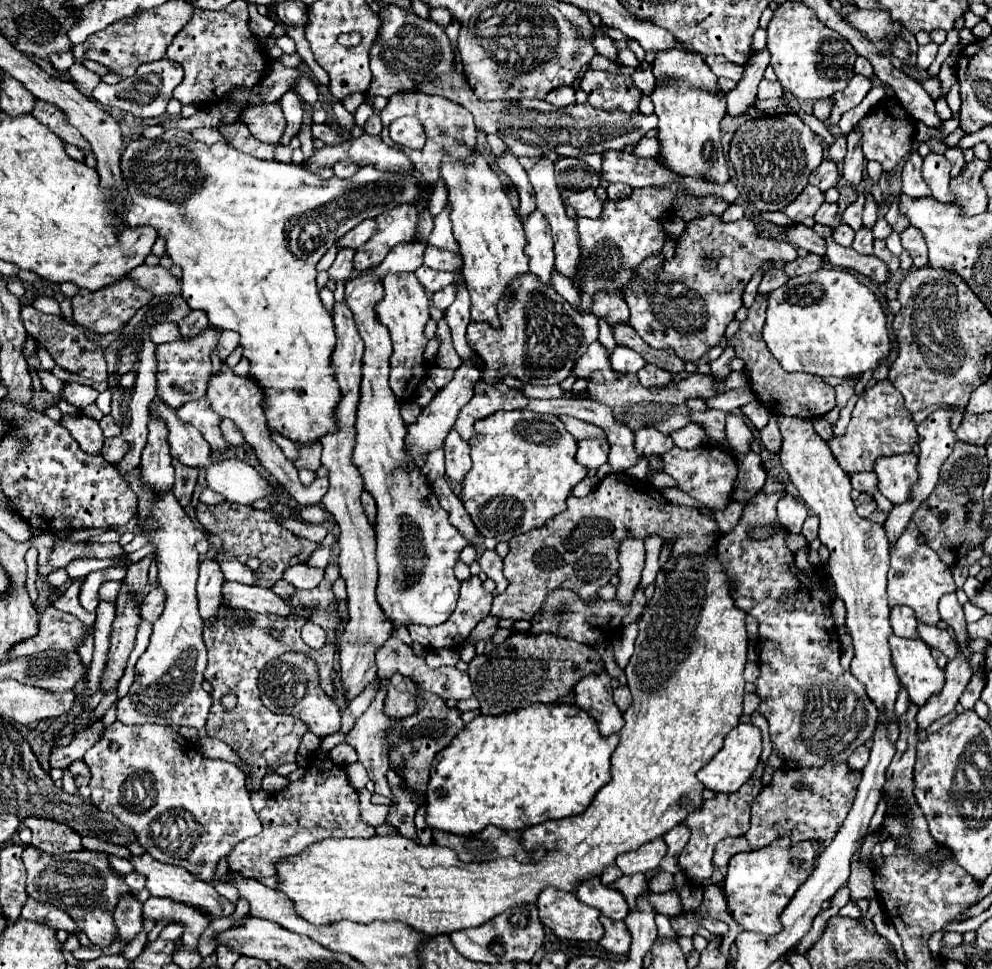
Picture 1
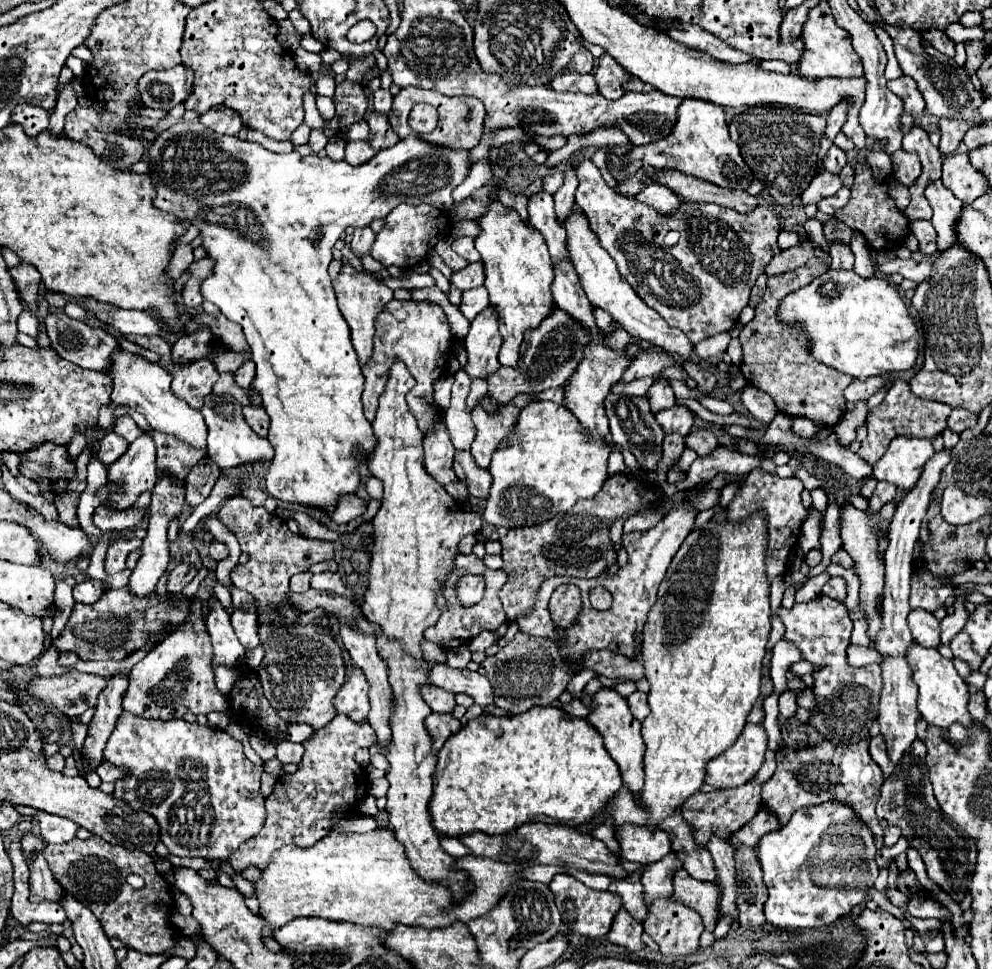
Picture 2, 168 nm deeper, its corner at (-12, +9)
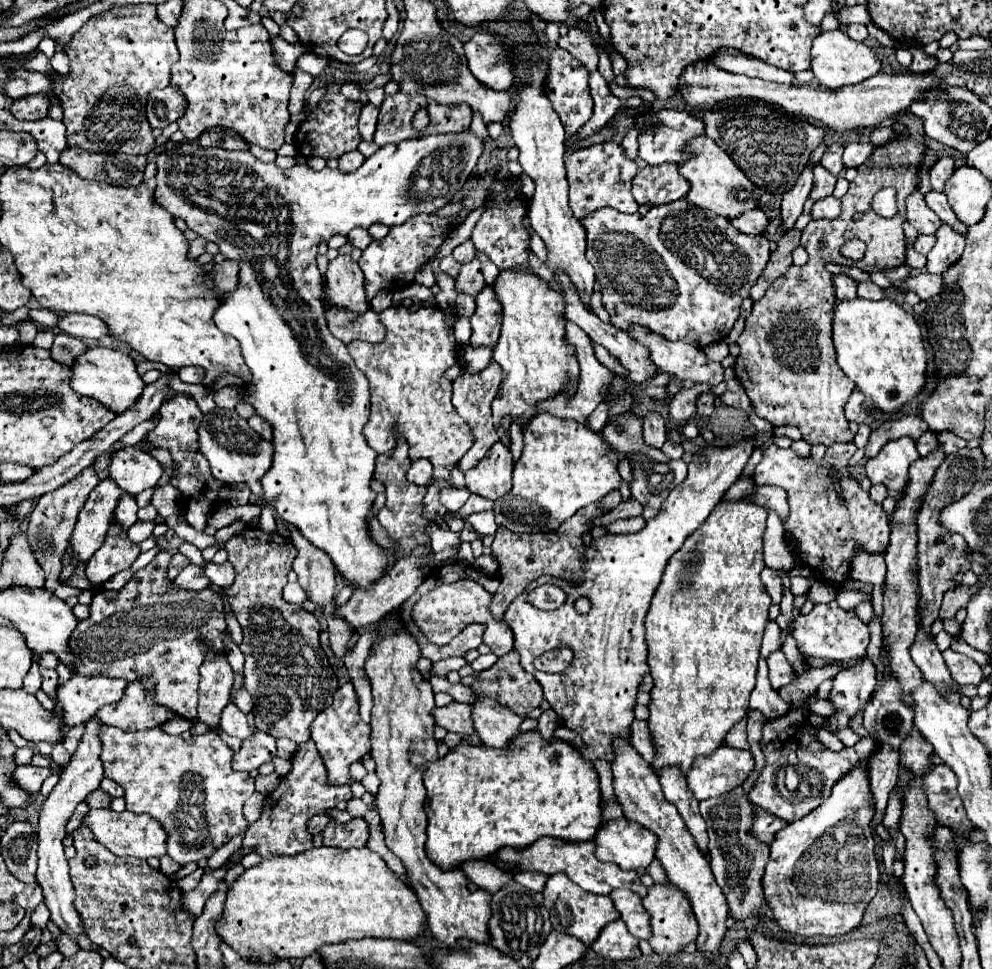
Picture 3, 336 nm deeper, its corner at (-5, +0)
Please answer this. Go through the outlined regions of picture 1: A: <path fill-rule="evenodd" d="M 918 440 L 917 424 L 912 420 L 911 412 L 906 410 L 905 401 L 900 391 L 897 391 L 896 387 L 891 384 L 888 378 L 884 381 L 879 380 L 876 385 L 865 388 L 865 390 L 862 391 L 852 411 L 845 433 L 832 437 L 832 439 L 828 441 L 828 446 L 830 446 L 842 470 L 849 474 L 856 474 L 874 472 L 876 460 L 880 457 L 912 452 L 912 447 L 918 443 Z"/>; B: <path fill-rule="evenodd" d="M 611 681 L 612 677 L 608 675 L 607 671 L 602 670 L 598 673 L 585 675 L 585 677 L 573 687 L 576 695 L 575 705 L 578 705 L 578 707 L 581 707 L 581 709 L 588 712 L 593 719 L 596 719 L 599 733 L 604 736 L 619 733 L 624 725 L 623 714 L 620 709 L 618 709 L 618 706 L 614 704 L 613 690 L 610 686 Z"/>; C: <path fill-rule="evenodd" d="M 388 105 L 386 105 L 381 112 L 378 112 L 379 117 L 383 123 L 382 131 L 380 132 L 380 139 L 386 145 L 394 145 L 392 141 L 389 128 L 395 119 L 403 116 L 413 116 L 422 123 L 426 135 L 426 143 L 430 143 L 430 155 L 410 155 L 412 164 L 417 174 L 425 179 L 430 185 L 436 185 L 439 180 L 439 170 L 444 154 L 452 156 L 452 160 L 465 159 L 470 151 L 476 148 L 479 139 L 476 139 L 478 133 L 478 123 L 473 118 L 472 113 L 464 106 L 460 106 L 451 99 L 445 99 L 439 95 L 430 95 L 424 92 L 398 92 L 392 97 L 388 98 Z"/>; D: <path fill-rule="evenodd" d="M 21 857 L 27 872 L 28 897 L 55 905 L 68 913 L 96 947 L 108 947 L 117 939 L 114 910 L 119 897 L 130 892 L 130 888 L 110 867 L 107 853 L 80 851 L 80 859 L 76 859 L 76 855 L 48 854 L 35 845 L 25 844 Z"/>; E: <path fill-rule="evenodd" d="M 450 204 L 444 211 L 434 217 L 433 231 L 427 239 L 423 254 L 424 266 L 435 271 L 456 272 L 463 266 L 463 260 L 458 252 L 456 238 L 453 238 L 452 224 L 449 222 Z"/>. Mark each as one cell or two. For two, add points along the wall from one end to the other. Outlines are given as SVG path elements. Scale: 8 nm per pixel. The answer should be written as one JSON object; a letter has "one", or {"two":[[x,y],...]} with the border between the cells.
{"A":"one","B":"one","C":"one","D":"one","E":{"two":[[427,244],[446,248],[457,253]]}}

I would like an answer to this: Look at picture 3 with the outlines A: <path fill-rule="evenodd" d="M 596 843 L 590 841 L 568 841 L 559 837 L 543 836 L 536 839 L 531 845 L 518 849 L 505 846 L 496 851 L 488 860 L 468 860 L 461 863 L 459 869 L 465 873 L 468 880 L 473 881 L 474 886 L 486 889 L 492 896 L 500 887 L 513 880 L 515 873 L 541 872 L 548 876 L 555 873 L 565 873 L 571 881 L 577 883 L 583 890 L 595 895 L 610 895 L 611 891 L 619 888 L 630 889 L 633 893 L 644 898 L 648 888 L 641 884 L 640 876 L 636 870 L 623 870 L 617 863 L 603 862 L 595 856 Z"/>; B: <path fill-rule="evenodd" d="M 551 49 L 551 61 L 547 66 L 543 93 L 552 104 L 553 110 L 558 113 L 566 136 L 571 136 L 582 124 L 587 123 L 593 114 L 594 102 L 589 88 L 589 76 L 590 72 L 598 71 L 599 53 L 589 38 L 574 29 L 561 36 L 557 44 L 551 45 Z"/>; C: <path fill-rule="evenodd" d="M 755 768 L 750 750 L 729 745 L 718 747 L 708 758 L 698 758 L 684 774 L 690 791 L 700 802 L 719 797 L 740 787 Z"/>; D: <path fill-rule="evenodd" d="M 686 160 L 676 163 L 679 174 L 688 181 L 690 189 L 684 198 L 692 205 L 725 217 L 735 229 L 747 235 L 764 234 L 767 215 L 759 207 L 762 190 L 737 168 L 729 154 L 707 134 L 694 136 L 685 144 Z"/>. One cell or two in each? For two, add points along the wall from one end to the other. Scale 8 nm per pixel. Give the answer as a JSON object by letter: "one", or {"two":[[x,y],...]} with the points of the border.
{"A":{"two":[[487,861],[496,864],[513,875]]},"B":{"two":[[555,44],[576,58],[589,72]]},"C":"one","D":{"two":[[758,207],[750,208],[737,216],[727,219]]}}

